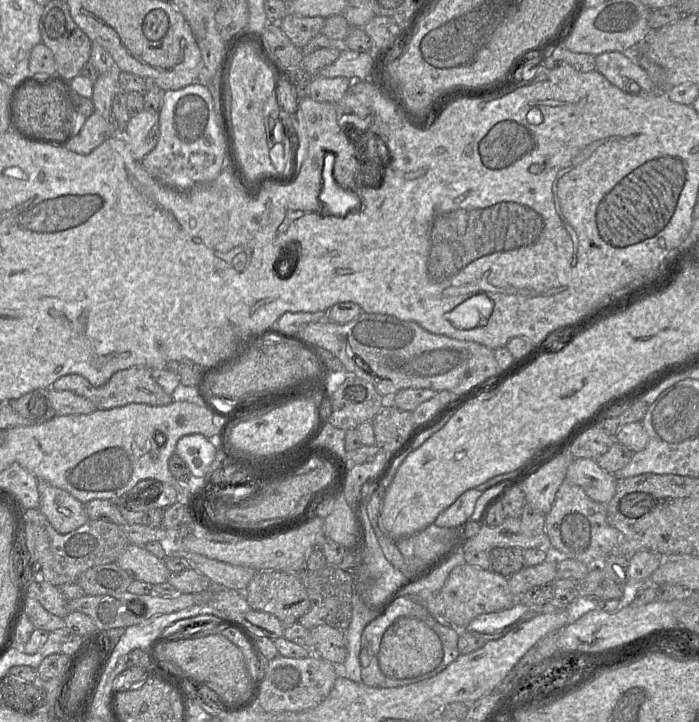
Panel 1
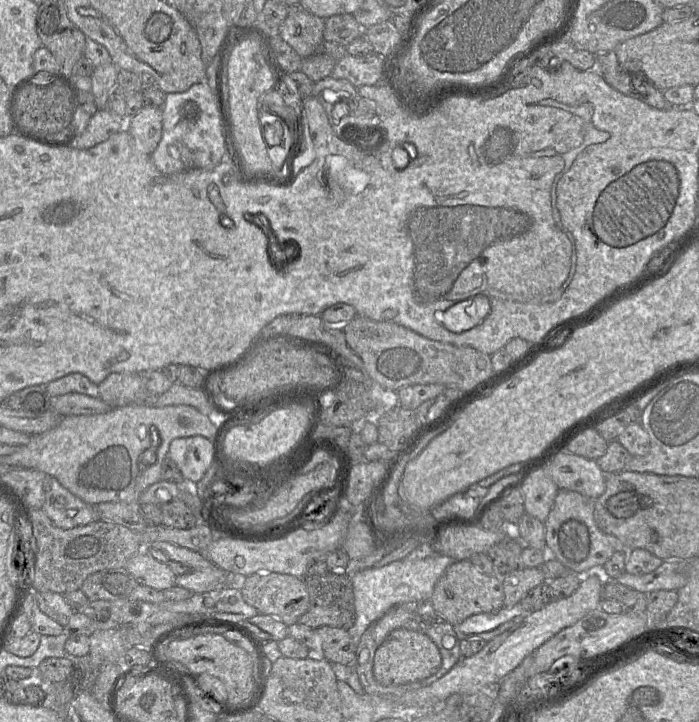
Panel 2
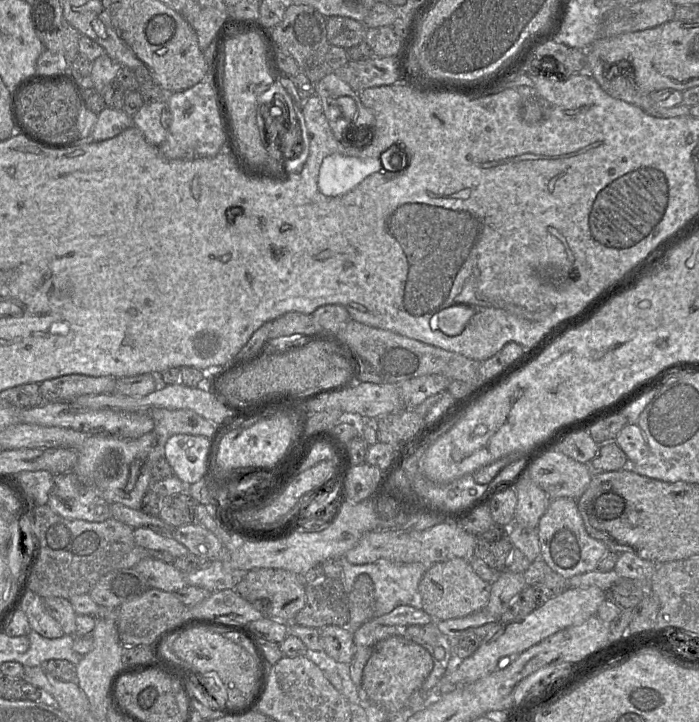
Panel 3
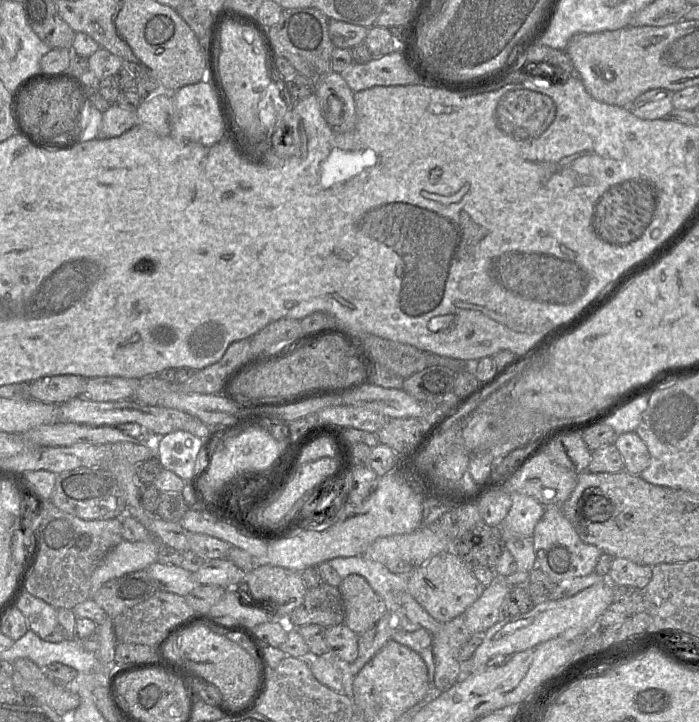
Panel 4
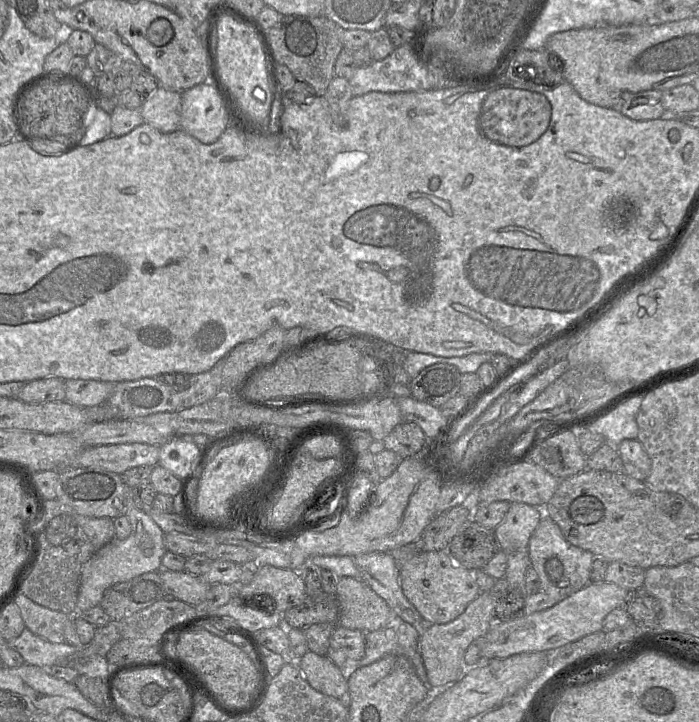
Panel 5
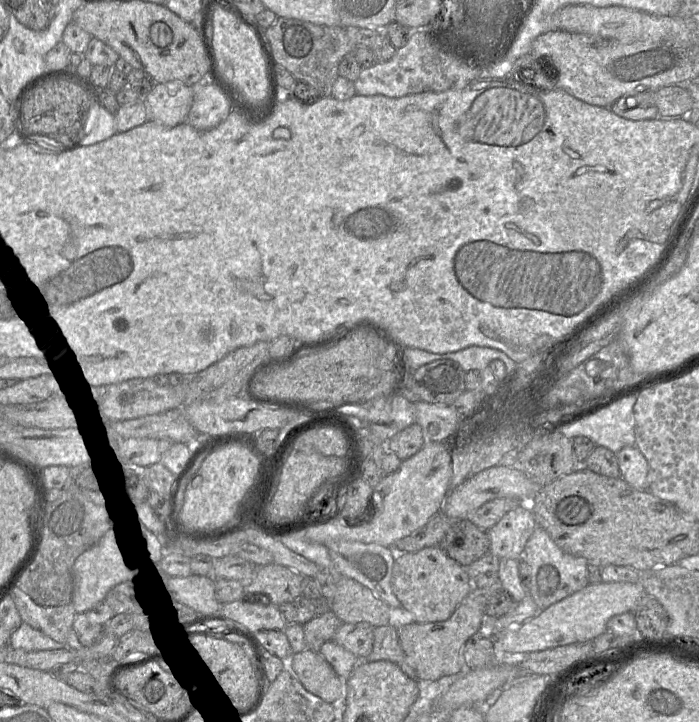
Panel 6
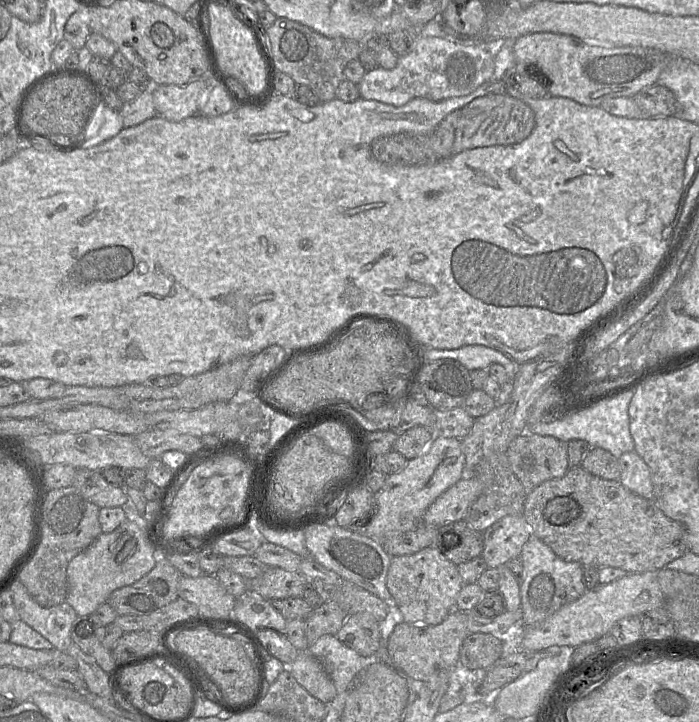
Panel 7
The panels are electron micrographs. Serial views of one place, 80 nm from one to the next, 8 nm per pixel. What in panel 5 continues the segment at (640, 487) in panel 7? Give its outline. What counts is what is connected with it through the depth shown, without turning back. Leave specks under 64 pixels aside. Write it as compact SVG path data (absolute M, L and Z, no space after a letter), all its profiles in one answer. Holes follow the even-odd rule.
M625 439L617 446L623 461L623 472L628 476L645 482L650 474L651 460L637 439Z

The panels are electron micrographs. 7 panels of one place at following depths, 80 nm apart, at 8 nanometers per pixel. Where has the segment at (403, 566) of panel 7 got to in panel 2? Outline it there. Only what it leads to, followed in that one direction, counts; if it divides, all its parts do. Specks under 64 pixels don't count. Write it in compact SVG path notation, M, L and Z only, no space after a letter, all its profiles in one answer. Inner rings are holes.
M469 560L454 561L435 584L429 605L453 626L475 614L497 612L504 606L501 578L483 574Z

